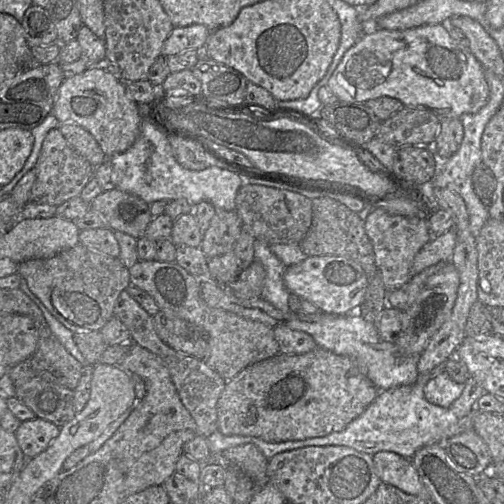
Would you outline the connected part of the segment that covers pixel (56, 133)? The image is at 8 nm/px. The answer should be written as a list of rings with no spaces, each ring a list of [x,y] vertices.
[[[55,128],[48,132],[43,141],[35,169],[36,181],[30,191],[29,202],[59,206],[80,195],[85,185],[94,176],[95,167],[79,155],[68,144],[61,131]]]

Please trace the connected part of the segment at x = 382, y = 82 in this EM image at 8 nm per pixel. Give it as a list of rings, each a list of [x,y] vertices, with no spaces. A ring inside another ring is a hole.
[[[447,22],[406,30],[366,28],[366,33],[343,55],[327,87],[342,102],[364,103],[383,96],[392,97],[404,106],[433,112],[440,122],[442,118],[460,118],[464,114],[478,112],[486,105],[489,97],[484,67],[467,48],[452,39]]]

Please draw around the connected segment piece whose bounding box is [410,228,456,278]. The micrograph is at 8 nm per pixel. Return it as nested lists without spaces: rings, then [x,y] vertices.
[[[453,228],[443,234],[433,236],[415,255],[410,267],[410,278],[430,266],[449,262],[455,244],[456,233]]]

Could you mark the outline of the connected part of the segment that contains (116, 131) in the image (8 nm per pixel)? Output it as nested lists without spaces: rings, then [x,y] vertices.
[[[90,66],[83,73],[64,79],[52,113],[59,123],[77,124],[91,133],[107,158],[133,145],[142,122],[137,103],[127,94],[127,84],[116,80],[103,66]]]

